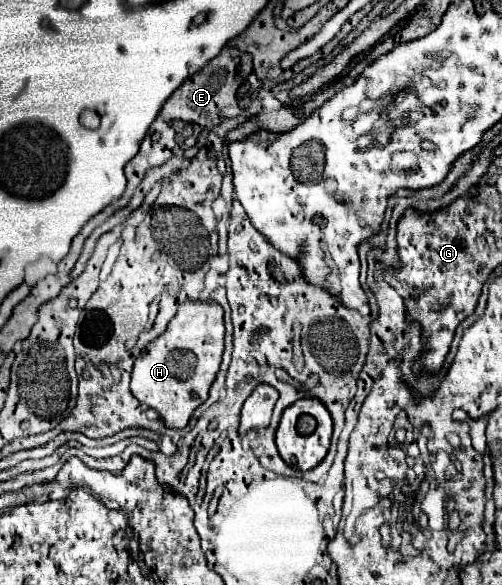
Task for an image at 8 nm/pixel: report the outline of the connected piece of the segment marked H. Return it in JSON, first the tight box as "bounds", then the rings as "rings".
{"bounds":[132,302,224,428],"rings":[[[184,302],[164,334],[154,338],[136,358],[132,394],[154,408],[168,428],[184,428],[192,412],[208,398],[224,350],[224,310],[216,302]]]}

